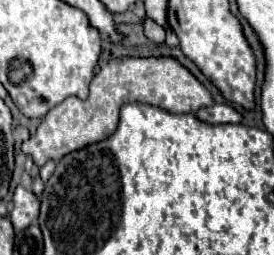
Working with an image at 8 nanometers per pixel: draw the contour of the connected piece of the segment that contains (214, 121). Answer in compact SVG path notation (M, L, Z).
M210 105L204 109L198 109L196 119L210 123L210 125L220 125L220 123L240 123L242 115L234 111L230 105Z

